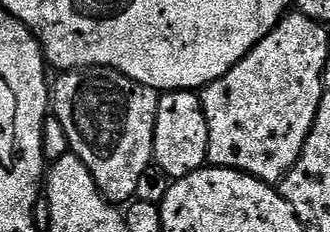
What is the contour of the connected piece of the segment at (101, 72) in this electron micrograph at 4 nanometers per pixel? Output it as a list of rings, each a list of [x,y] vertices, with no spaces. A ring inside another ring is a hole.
[[[97,67],[72,69],[59,72],[57,76],[58,78],[53,78],[52,81],[52,113],[53,116],[57,117],[61,127],[64,129],[64,135],[67,136],[67,142],[70,145],[69,152],[76,154],[84,163],[84,167],[88,167],[88,171],[92,171],[92,179],[96,179],[96,187],[105,195],[107,201],[111,203],[129,203],[135,200],[136,186],[140,175],[144,175],[144,171],[154,160],[154,116],[158,113],[159,90],[144,87],[144,83],[136,83],[115,69],[100,69]]]

